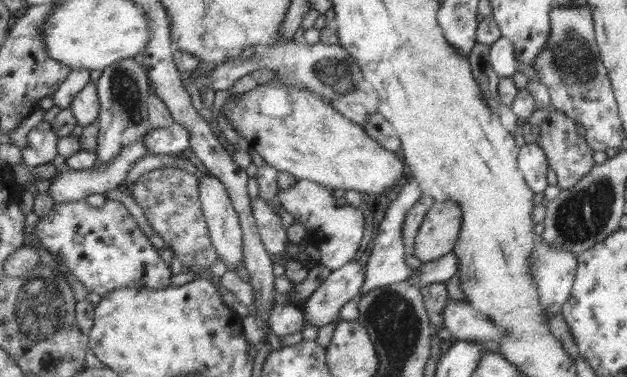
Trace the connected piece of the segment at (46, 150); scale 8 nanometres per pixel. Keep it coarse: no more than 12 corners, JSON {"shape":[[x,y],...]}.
{"shape":[[41,122],[27,134],[21,149],[32,169],[52,162],[59,137]]}

